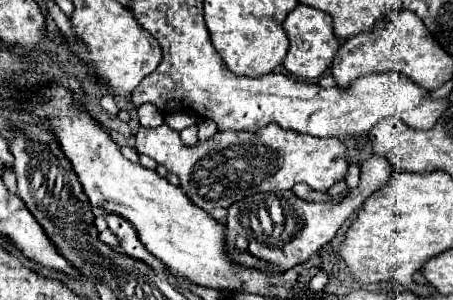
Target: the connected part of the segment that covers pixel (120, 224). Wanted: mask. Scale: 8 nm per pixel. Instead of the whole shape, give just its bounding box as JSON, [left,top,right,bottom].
[107,212,153,262]

